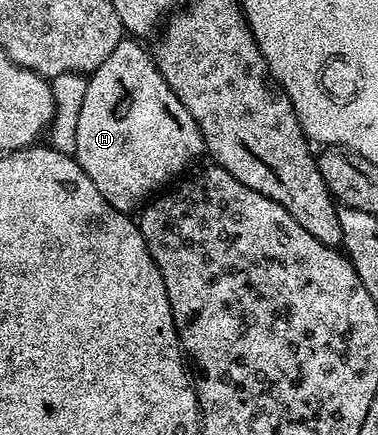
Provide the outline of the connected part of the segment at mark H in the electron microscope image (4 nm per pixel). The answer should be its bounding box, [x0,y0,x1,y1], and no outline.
[76,40,205,214]

